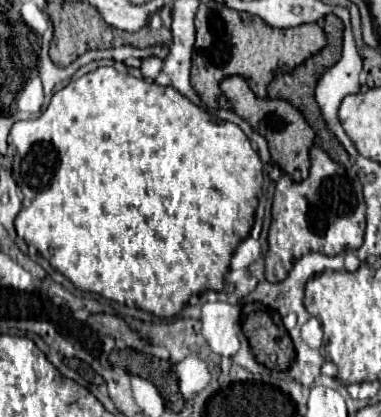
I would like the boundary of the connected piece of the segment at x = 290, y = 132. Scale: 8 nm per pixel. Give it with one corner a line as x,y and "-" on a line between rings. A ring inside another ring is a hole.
229,76
221,82
221,90
227,96
227,100
231,102
233,110
245,118
245,122
249,122
253,126
253,130
257,130
261,136
265,136
265,140
269,142
269,152
273,162
295,182
301,182
309,176
309,148
313,146
313,138
315,132
311,130
311,126
305,122
305,118
301,116
301,112
297,108
293,108
289,102
285,100
261,100
257,98
251,88
247,86
245,78
241,76

